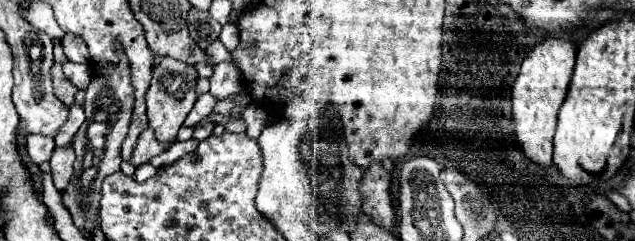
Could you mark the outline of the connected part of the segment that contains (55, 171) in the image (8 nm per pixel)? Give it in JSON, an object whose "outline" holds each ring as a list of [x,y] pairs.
{"outline":[[[56,148],[56,152],[50,158],[52,178],[56,190],[64,190],[70,184],[70,178],[74,175],[73,164],[76,155],[70,148]]]}

